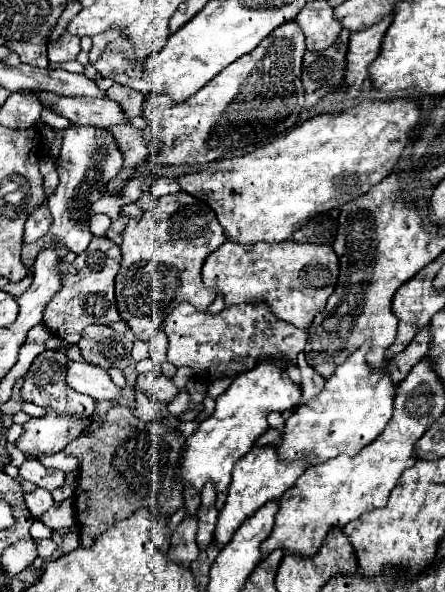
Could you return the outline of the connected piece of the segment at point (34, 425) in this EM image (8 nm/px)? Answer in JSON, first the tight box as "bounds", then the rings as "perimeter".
{"bounds":[17,411,95,457],"perimeter":[[[47,411],[43,417],[31,417],[23,425],[23,435],[17,439],[17,447],[23,455],[31,457],[37,457],[39,453],[57,453],[93,425],[95,417],[77,419],[77,415]]]}

